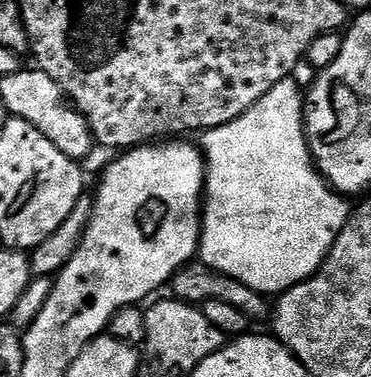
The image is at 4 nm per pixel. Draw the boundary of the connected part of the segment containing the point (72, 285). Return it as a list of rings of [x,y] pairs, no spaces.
[[[170,139],[165,143],[147,143],[133,149],[127,149],[102,173],[102,182],[98,185],[98,193],[93,194],[94,213],[90,217],[88,227],[80,239],[80,247],[76,247],[76,255],[62,269],[61,273],[53,278],[54,289],[48,295],[38,318],[25,330],[22,337],[22,351],[27,358],[30,357],[66,357],[73,359],[80,355],[80,351],[89,341],[93,341],[96,335],[107,332],[110,317],[117,309],[123,309],[129,305],[142,303],[149,293],[157,291],[161,285],[169,286],[173,282],[174,274],[199,256],[202,243],[202,211],[204,208],[204,190],[206,187],[206,159],[197,144],[189,145],[186,139]]]

